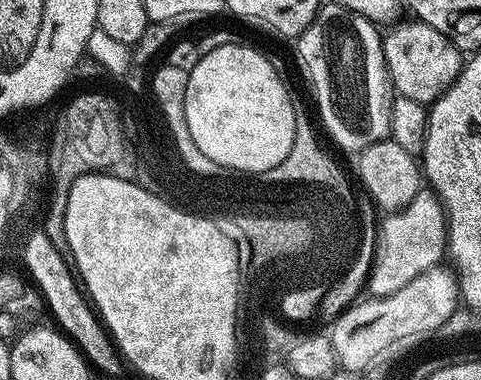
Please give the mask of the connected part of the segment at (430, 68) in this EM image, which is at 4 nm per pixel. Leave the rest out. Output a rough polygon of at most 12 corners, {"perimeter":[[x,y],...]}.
{"perimeter":[[417,19],[383,36],[397,96],[429,107],[464,57]]}

